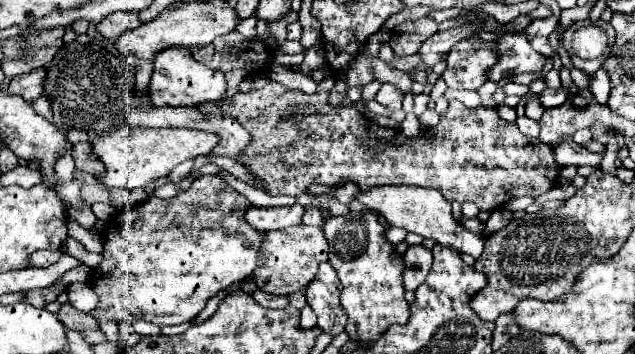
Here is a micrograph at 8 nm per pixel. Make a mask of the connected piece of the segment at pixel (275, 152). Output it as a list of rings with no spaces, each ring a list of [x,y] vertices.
[[[269,83],[261,89],[249,89],[247,93],[235,93],[233,97],[227,97],[225,101],[219,101],[219,103],[211,103],[209,105],[209,113],[213,115],[229,115],[233,119],[237,119],[249,133],[251,133],[251,143],[245,147],[245,153],[241,157],[241,163],[249,169],[249,173],[253,177],[259,177],[261,181],[265,181],[265,191],[267,195],[301,195],[305,193],[305,189],[311,185],[311,183],[321,183],[321,185],[337,185],[339,181],[355,181],[355,185],[361,189],[361,191],[369,191],[373,187],[381,187],[381,185],[419,185],[419,187],[433,187],[433,189],[439,189],[443,193],[443,197],[447,201],[473,201],[481,211],[495,211],[499,207],[503,207],[509,199],[515,199],[515,197],[539,197],[543,193],[547,193],[549,189],[557,187],[557,175],[559,175],[559,169],[561,165],[555,161],[555,155],[553,155],[553,145],[545,145],[543,141],[539,141],[537,137],[527,137],[523,135],[515,123],[509,123],[509,121],[503,121],[499,115],[497,115],[497,109],[495,107],[477,107],[477,109],[469,109],[465,107],[463,103],[459,101],[449,101],[449,107],[447,111],[441,115],[441,121],[427,129],[427,135],[417,135],[417,137],[405,137],[399,129],[387,129],[387,127],[381,127],[377,125],[375,121],[369,121],[365,119],[357,109],[341,109],[341,107],[333,107],[327,103],[327,97],[329,93],[323,93],[317,89],[317,93],[313,95],[307,95],[303,91],[289,91],[286,87],[279,83]]]

